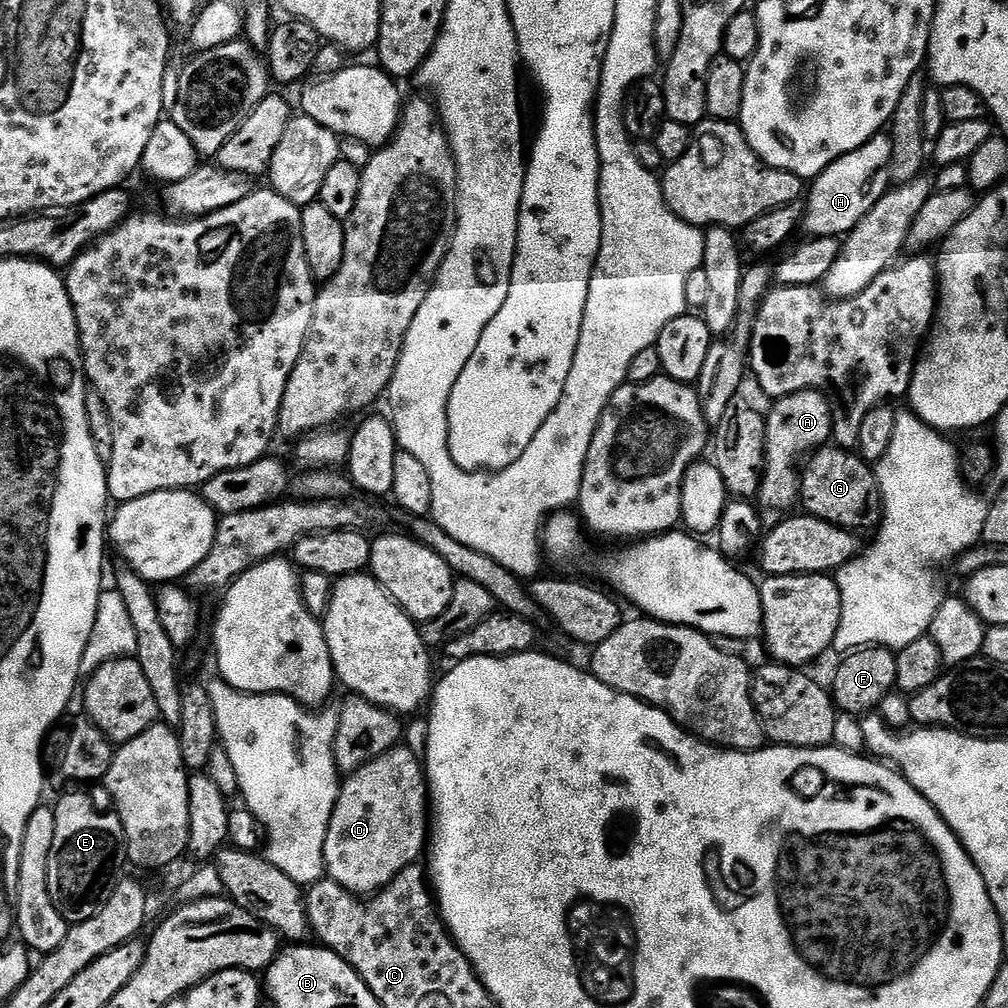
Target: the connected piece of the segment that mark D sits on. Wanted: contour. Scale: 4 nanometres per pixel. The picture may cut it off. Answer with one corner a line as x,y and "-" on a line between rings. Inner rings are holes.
397,746
386,750
386,754
378,754
378,758
374,758
370,762
366,762
366,766
362,766
358,770
347,773
343,777
340,785
340,793
334,802
334,810
330,814
330,822
326,830
326,842
324,843
324,870
329,880
336,880
338,886
342,886
347,892
355,892
357,894
375,894
380,889
385,888
388,883
396,877
408,864
417,863
425,855
426,839
430,834
430,797
428,795
428,783
426,781
426,773
421,757
417,753
403,746

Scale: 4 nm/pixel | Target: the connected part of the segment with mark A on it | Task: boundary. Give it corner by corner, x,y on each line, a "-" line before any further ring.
814,388
779,397
773,404
776,405
766,412
764,421
764,473
760,475
760,488
754,500
761,509
773,508
780,512
792,503
797,503
801,474
798,465
809,454
825,447
833,439
834,425
832,406
827,396

